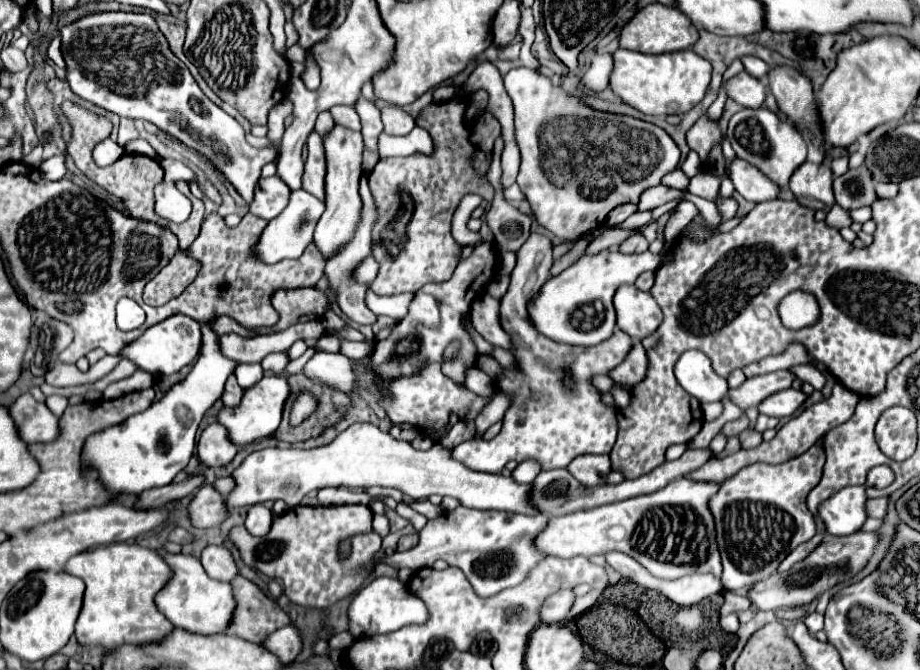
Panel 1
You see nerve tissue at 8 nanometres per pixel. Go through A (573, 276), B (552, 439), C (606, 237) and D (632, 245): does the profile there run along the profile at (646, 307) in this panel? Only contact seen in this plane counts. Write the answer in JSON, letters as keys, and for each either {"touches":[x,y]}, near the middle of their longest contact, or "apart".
{"A":{"touches":[613,303]},"B":{"touches":[625,333]},"C":"apart","D":"apart"}

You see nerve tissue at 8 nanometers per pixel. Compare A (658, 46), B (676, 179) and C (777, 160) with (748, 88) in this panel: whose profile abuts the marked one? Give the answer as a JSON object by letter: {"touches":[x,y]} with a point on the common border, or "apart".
{"A":"apart","B":"apart","C":{"touches":[752,108]}}

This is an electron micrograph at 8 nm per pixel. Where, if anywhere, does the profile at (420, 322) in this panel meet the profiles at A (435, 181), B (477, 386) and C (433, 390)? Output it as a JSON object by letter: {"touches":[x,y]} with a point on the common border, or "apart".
{"A":{"touches":[439,282]},"B":{"touches":[466,376]},"C":{"touches":[422,368]}}

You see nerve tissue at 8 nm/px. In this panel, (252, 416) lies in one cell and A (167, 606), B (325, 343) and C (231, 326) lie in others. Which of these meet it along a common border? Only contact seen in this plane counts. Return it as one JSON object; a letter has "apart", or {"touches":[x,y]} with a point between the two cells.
{"A":"apart","B":"apart","C":"apart"}

